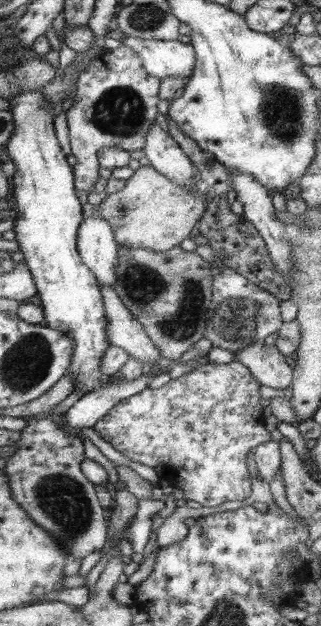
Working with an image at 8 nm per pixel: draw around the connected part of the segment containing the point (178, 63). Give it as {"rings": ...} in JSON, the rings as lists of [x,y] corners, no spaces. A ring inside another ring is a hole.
{"rings":[[[126,37],[121,42],[136,51],[156,78],[190,78],[196,69],[196,51],[179,40],[144,40]]]}

